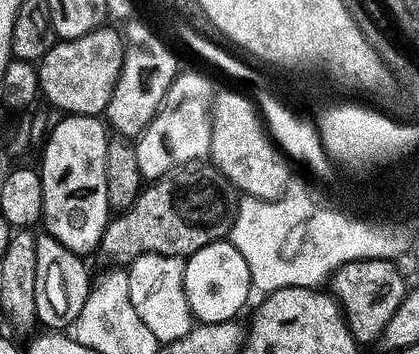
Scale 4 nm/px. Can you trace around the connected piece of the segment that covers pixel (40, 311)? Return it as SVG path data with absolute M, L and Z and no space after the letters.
M47 233L37 238L36 313L38 322L51 331L72 328L92 291L93 279L82 256L77 256Z

